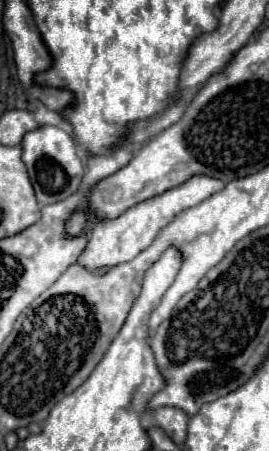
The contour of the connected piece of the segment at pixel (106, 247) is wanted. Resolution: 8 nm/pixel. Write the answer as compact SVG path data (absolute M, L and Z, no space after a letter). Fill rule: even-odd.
M196 175L196 177L188 179L186 183L182 183L176 189L170 189L170 191L158 195L158 197L152 197L148 201L142 201L142 203L134 205L132 209L126 209L116 219L106 219L106 217L100 219L94 225L90 241L88 241L84 253L80 253L76 263L86 267L88 271L98 271L98 269L104 269L104 267L114 267L114 265L132 261L138 253L142 253L144 249L148 249L152 245L152 241L158 237L160 229L164 229L168 225L168 221L174 219L174 215L202 203L210 195L218 193L222 187L224 187L224 183L218 181L218 179L208 179L208 177Z

